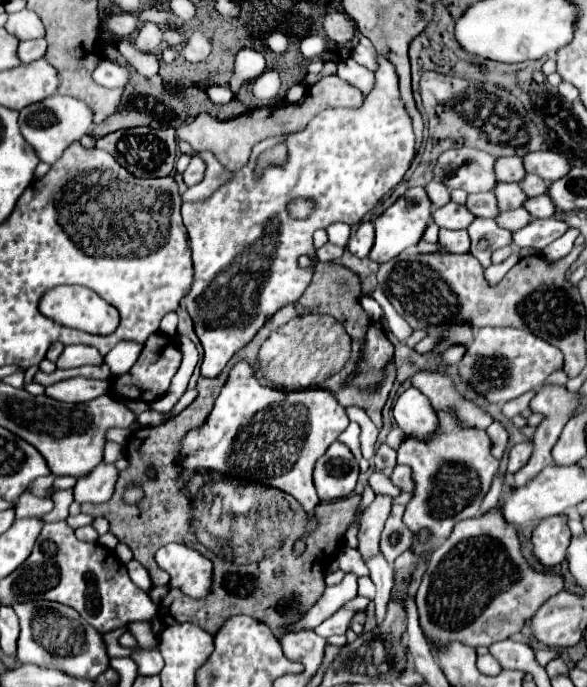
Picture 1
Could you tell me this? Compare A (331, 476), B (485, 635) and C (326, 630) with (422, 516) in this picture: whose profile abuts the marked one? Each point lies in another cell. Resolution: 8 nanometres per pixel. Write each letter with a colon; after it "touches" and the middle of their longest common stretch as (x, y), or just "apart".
A: apart
B: touches (451, 533)
C: apart

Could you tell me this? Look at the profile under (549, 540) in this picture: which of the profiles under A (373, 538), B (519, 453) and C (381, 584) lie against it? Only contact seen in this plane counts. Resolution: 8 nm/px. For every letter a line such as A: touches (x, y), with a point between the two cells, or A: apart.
A: apart
B: apart
C: apart

